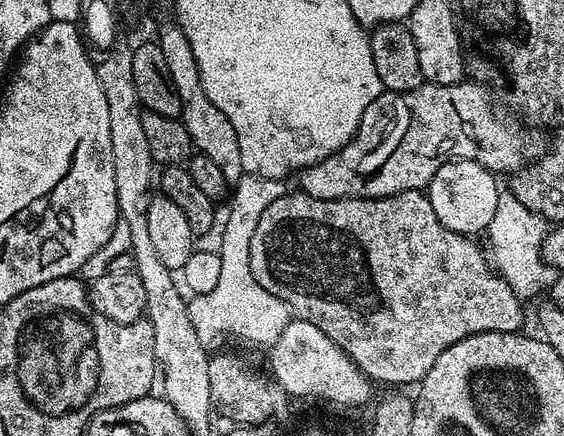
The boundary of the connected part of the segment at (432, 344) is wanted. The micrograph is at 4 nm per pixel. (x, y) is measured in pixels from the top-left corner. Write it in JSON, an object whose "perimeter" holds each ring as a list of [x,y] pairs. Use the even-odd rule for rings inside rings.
{"perimeter":[[[407,190],[394,196],[385,198],[335,198],[334,200],[318,200],[314,196],[303,192],[286,192],[278,200],[262,212],[262,220],[258,220],[258,228],[254,228],[250,240],[250,268],[254,272],[254,280],[266,288],[274,296],[278,296],[288,305],[289,311],[297,319],[314,324],[314,328],[322,328],[334,344],[346,351],[364,374],[375,383],[389,382],[392,388],[404,388],[407,382],[419,384],[430,372],[434,360],[446,352],[463,338],[469,338],[482,332],[506,332],[515,334],[524,322],[525,303],[514,292],[508,281],[501,276],[490,261],[489,255],[480,251],[480,246],[471,237],[456,234],[447,230],[434,216],[434,208],[430,204],[427,193],[419,190]]]}

